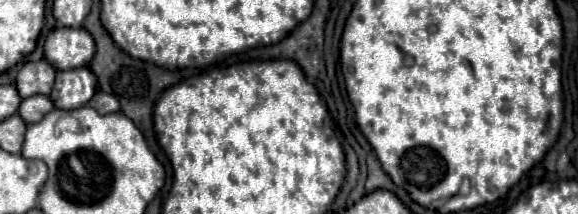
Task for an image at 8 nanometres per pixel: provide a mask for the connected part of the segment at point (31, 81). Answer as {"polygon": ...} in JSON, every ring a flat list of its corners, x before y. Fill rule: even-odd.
{"polygon":[[29,61,17,73,17,91,21,99,31,95,49,95,55,81,55,69,45,61]]}

